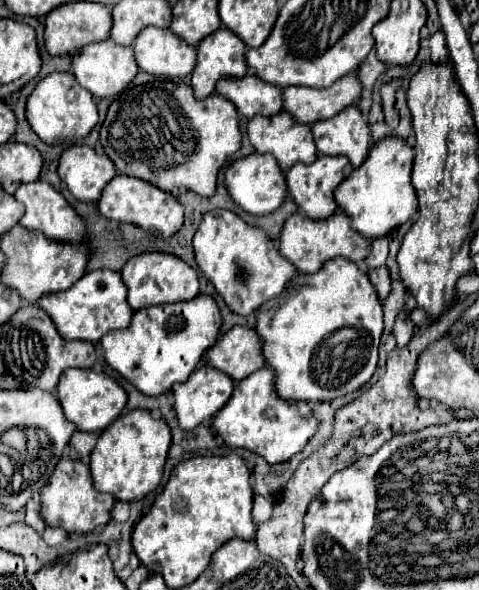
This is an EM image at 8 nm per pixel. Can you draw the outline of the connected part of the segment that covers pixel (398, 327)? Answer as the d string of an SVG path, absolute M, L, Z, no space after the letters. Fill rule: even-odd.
M402 310L400 314L398 314L398 318L396 318L396 324L394 324L394 336L396 336L396 346L398 348L402 348L402 346L406 346L408 342L410 342L410 338L412 338L412 334L414 334L414 322L410 320L410 316L408 316L408 312L406 310Z

